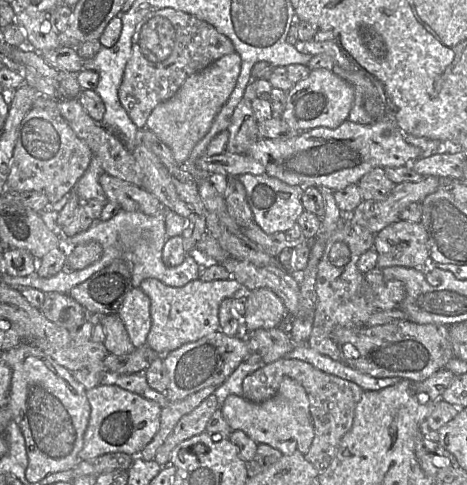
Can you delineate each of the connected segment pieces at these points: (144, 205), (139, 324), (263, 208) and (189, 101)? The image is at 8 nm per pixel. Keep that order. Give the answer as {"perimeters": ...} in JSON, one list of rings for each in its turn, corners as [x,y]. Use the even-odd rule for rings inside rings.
{"perimeters":[[[[106,172],[99,177],[99,183],[107,201],[118,203],[121,210],[139,211],[146,215],[155,215],[167,210],[155,196],[143,188]]],[[[133,287],[128,292],[117,314],[134,347],[145,345],[151,329],[150,299],[141,287]]],[[[242,174],[237,177],[244,185],[247,202],[252,210],[254,222],[267,234],[285,232],[292,228],[304,212],[302,195],[305,189],[288,185],[267,174]]],[[[234,52],[227,54],[203,70],[189,76],[180,89],[170,99],[159,103],[146,121],[147,129],[156,134],[172,151],[174,160],[183,165],[190,157],[196,144],[208,133],[214,118],[231,96],[241,70],[241,57]]]]}

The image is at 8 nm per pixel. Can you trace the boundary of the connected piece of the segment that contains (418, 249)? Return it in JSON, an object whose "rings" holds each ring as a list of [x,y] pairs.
{"rings":[[[399,220],[375,236],[374,248],[379,257],[377,267],[407,267],[424,271],[430,260],[428,237],[421,223]]]}

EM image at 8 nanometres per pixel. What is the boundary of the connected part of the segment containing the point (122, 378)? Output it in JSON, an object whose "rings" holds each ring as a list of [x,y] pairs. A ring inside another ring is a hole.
{"rings":[[[106,371],[104,375],[102,375],[100,384],[117,385],[125,390],[155,401],[161,407],[165,407],[169,403],[164,393],[158,392],[148,385],[143,372],[134,374],[118,374]]]}

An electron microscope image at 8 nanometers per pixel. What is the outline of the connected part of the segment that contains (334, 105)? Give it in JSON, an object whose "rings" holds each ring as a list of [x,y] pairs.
{"rings":[[[311,70],[305,79],[287,91],[285,107],[280,118],[300,133],[318,127],[334,129],[348,119],[354,98],[353,86],[333,70]]]}

